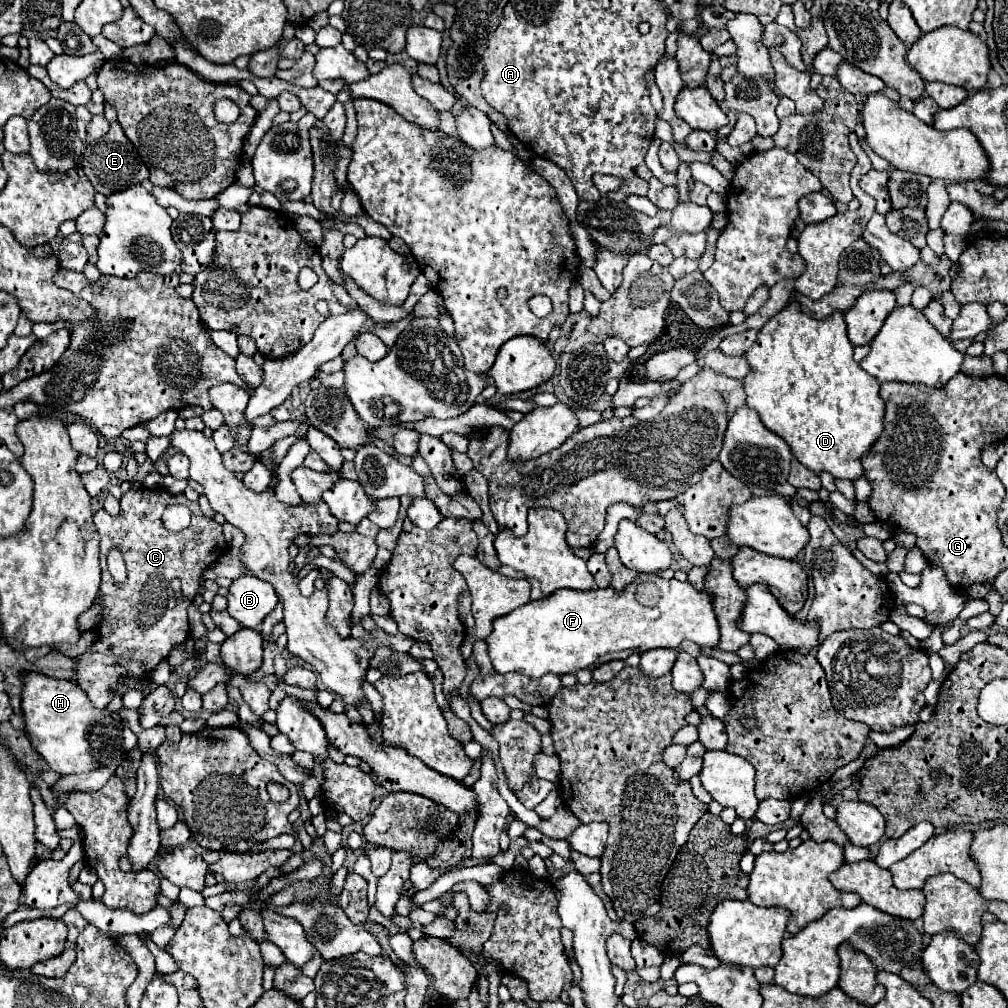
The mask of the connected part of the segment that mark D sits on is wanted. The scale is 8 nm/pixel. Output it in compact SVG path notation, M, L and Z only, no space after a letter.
M789 302L759 330L755 346L745 356L751 364L751 372L743 378L747 406L759 412L763 424L787 442L791 454L815 474L829 472L837 480L851 482L863 476L861 458L883 432L885 402L879 396L879 382L853 360L853 344L847 338L843 314L835 312L825 320L813 320L799 310L797 302Z

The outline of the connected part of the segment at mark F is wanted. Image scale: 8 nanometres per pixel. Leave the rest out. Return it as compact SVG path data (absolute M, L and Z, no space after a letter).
M655 574L637 576L625 590L615 588L595 588L587 592L575 590L555 590L553 594L527 602L519 610L497 618L493 622L493 632L485 640L489 646L489 658L497 672L519 672L531 678L543 674L567 674L581 668L595 668L611 660L625 660L631 654L643 654L653 648L679 648L683 640L695 642L699 648L715 648L719 644L719 624L713 612L713 596L703 588L697 590L689 582L663 580Z

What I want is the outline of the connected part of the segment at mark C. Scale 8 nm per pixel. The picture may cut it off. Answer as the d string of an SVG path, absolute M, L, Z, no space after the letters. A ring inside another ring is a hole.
M163 488L129 490L121 496L121 512L117 516L99 510L93 514L93 522L101 536L103 578L97 592L101 600L101 622L95 626L97 640L85 654L75 658L75 682L97 708L107 708L117 694L117 682L121 682L121 678L135 680L119 690L121 696L127 694L127 690L139 690L143 696L149 694L149 688L143 686L143 682L149 680L147 674L151 674L161 660L167 660L173 648L185 644L189 638L187 606L197 592L201 574L229 548L221 526L213 518L205 518L197 502L187 500L183 494L171 496ZM171 504L185 504L191 510L191 526L187 530L169 532L163 528L161 512ZM111 548L123 552L127 566L125 584L115 582L109 574L107 554ZM173 578L179 578L183 584L183 602L175 600L171 590Z

